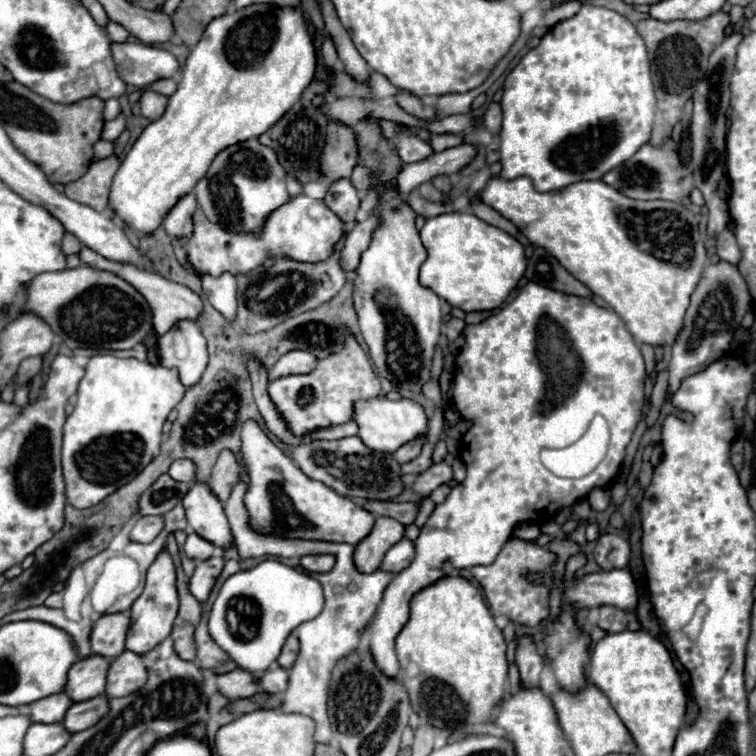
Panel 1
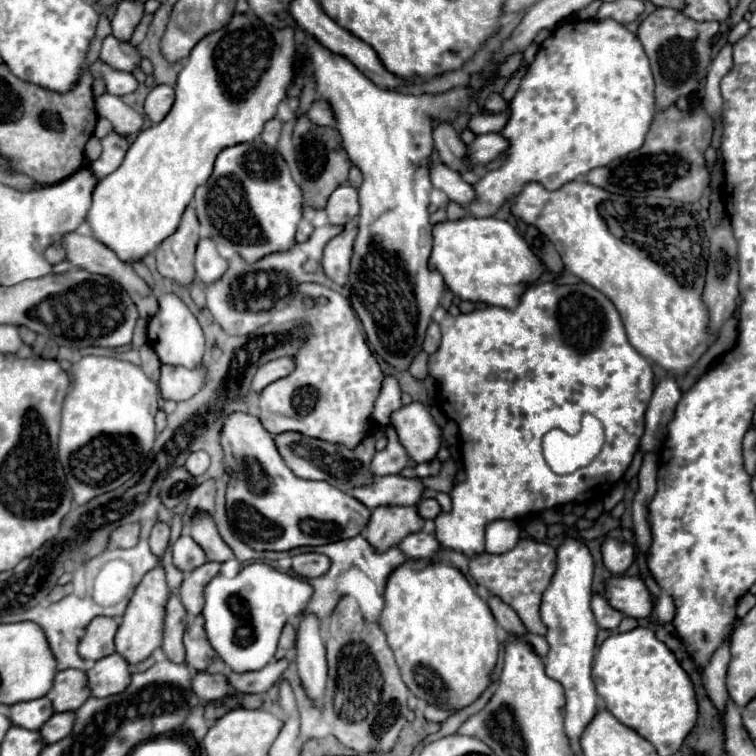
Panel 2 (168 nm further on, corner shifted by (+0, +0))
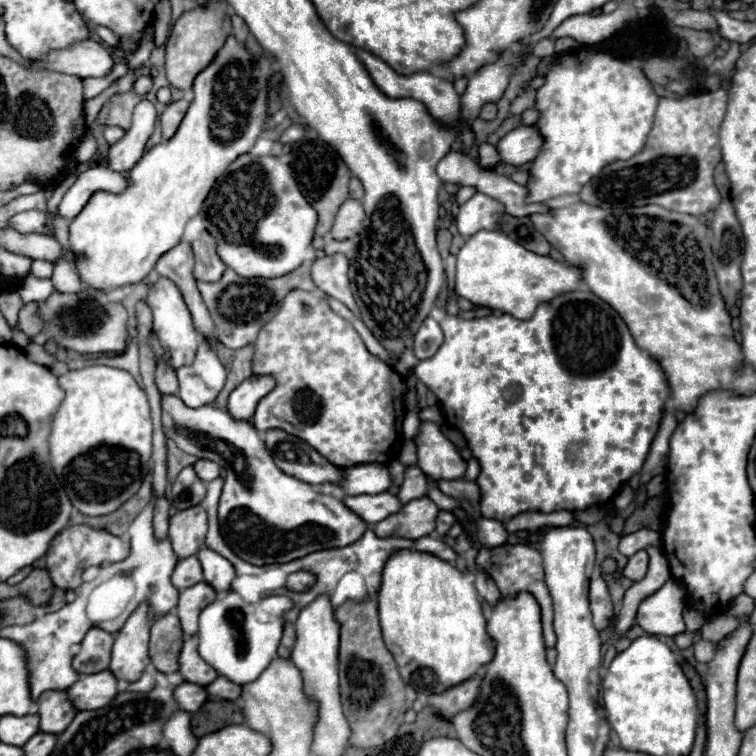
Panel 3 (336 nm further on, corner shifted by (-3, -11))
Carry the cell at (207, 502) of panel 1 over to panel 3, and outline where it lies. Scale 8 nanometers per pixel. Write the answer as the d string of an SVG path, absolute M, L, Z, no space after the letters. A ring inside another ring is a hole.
M207 546L199 548L197 558L199 558L201 566L203 566L205 580L209 584L215 584L217 592L223 592L223 590L227 590L231 586L231 580L235 578L235 568L227 558L219 556L215 550L211 550Z

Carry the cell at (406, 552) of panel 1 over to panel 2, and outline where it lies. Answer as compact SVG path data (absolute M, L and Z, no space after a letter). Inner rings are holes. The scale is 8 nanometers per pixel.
M418 531L400 541L400 549L408 559L434 559L440 551L440 543L432 533Z

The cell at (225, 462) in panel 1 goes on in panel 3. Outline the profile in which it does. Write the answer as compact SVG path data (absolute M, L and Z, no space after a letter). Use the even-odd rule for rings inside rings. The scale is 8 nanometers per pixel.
M201 504L181 510L169 520L169 540L179 558L197 554L197 550L205 544L205 534L207 534L207 512Z

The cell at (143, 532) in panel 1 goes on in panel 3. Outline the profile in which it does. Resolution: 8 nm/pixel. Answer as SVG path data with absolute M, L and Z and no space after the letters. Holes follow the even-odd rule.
M69 526L65 528L47 550L47 570L57 588L75 590L81 584L81 574L89 566L99 566L105 562L121 562L129 556L131 544L125 538L111 536L109 532L95 532L89 526Z

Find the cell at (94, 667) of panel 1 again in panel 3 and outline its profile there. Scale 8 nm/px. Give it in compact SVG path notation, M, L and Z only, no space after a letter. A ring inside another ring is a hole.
M49 690L39 696L39 716L41 732L61 734L77 714L77 708L71 704L65 690Z

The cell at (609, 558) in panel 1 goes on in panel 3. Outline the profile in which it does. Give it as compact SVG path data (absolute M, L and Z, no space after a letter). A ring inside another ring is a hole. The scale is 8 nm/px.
M639 550L637 554L633 554L633 556L629 558L627 566L623 568L623 576L629 578L631 582L641 580L641 578L645 576L645 572L647 572L647 562L649 562L647 552L645 552L645 550Z

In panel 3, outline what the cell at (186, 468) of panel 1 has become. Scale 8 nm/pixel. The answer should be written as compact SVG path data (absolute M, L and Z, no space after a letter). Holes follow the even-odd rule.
M197 460L193 468L195 468L197 476L199 476L203 482L211 482L211 480L215 480L217 476L221 476L221 468L219 468L215 462L211 462L211 460Z

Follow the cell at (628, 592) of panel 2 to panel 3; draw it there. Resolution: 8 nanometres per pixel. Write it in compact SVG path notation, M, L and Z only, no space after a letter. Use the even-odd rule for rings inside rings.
M669 580L661 590L647 596L637 610L637 624L653 636L675 636L685 632L683 608L685 588L677 580Z

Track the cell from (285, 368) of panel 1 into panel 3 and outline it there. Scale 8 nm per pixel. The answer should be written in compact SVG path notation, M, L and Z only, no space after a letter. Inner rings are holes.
M251 376L239 384L229 396L227 412L239 420L251 420L255 414L255 404L267 396L275 388L275 378L273 376Z

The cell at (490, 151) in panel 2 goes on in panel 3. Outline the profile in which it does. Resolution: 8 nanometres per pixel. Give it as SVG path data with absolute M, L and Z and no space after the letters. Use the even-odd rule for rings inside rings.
M519 126L507 136L501 138L497 144L497 152L501 156L501 164L509 166L523 166L529 164L535 158L535 152L539 152L539 132L535 132L533 126Z

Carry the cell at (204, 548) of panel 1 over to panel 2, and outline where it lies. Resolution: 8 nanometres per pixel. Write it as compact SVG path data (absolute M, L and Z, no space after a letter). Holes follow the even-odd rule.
M182 533L182 537L172 545L172 561L182 573L190 573L192 569L204 565L206 555L188 533Z

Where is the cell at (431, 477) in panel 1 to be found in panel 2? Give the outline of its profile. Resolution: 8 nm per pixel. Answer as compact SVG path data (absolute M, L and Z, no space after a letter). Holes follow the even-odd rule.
M402 475L376 477L372 485L364 489L352 489L352 497L362 501L368 509L380 505L416 505L422 497L424 485L420 479L406 479Z

